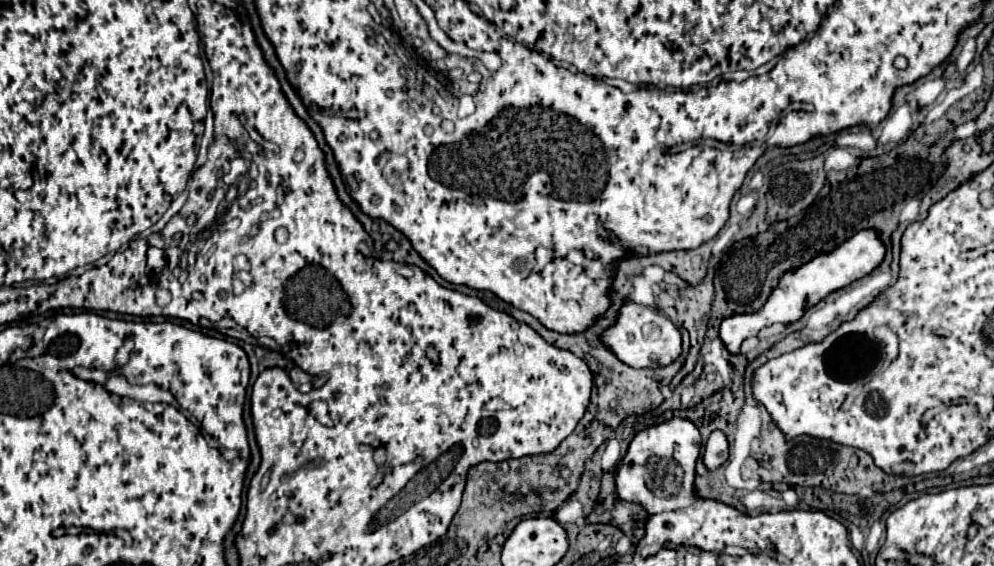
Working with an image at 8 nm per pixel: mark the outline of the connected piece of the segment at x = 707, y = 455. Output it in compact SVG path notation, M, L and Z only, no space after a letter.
M714 431L714 433L710 435L710 439L708 439L708 443L706 443L702 461L704 461L706 469L714 471L714 469L718 469L726 459L728 459L728 441L726 441L724 433Z

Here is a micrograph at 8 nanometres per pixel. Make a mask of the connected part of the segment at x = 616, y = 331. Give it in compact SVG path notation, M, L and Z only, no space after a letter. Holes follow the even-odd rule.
M628 299L620 307L616 323L610 327L604 329L600 335L602 345L608 345L608 349L612 349L612 353L616 353L616 357L620 361L624 361L632 368L644 369L644 367L668 365L680 355L682 339L680 339L680 331L672 325L672 321L668 317L652 311L650 307L632 301L632 299ZM610 327L612 327L612 331L610 331ZM646 329L652 329L652 333L646 335Z

